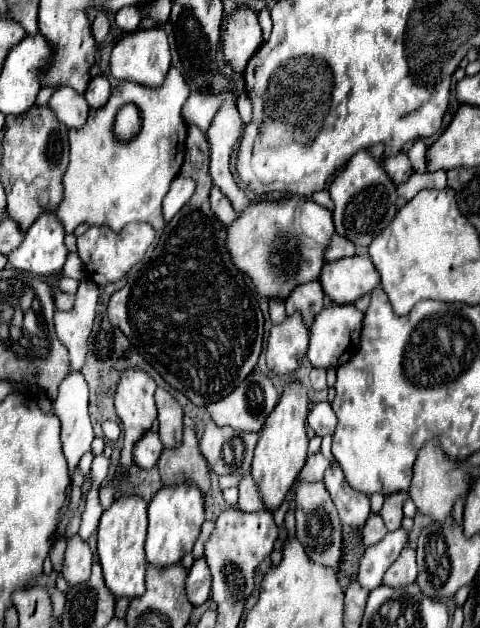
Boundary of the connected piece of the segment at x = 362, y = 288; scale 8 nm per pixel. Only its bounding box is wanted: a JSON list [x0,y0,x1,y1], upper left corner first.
[318,256,380,306]

